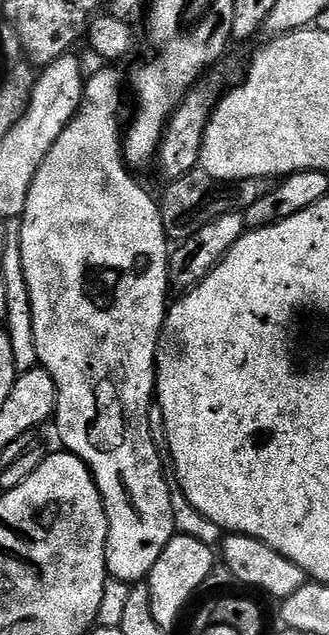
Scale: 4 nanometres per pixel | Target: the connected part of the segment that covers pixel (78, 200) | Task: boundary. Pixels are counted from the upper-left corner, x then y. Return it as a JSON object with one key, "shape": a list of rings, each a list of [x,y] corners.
{"shape":[[[100,70],[96,75],[89,77],[84,84],[84,103],[80,105],[80,111],[72,117],[72,122],[62,132],[62,136],[58,136],[58,140],[54,144],[54,148],[50,148],[50,152],[46,152],[46,160],[42,160],[42,164],[38,168],[38,172],[34,176],[34,180],[30,184],[30,196],[26,196],[26,208],[24,209],[22,217],[19,219],[20,231],[22,232],[22,244],[20,251],[22,252],[22,272],[26,276],[26,288],[30,292],[30,308],[32,309],[32,319],[34,320],[34,348],[36,349],[37,363],[45,370],[46,373],[54,380],[56,385],[56,413],[54,415],[54,423],[56,422],[56,430],[60,433],[60,442],[65,451],[74,456],[78,456],[88,465],[92,472],[92,478],[96,482],[96,490],[100,493],[100,499],[104,502],[104,511],[108,517],[108,543],[106,544],[106,564],[108,565],[108,572],[111,577],[117,578],[120,582],[127,582],[129,584],[140,584],[147,579],[148,575],[152,573],[154,564],[158,564],[158,556],[162,556],[162,552],[166,548],[166,544],[170,544],[170,540],[176,537],[178,531],[176,528],[176,517],[174,516],[174,508],[170,500],[170,488],[168,483],[170,481],[169,475],[164,475],[164,466],[166,470],[166,462],[162,457],[161,447],[154,444],[154,440],[150,436],[150,420],[148,413],[150,408],[154,405],[154,395],[156,392],[156,349],[158,348],[158,340],[160,333],[164,327],[164,318],[168,314],[170,305],[170,283],[168,274],[168,261],[170,255],[170,239],[167,232],[164,230],[162,216],[160,215],[160,203],[154,197],[151,198],[138,183],[135,182],[133,171],[129,170],[124,164],[124,156],[122,153],[122,122],[120,126],[120,109],[124,106],[123,94],[126,94],[126,82],[120,79],[120,74],[116,70]]]}

